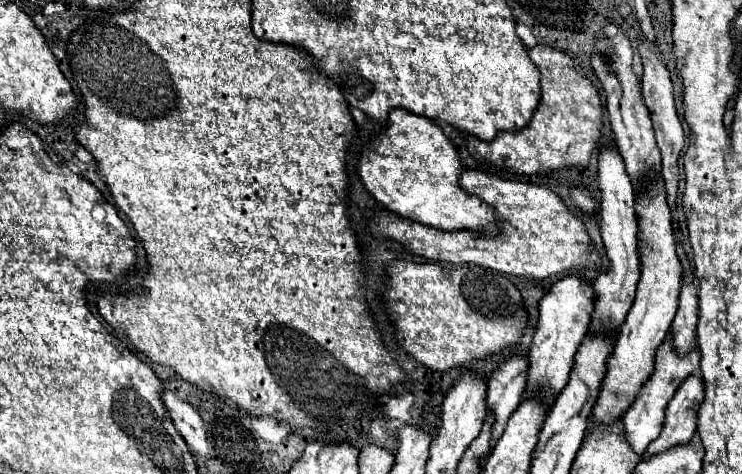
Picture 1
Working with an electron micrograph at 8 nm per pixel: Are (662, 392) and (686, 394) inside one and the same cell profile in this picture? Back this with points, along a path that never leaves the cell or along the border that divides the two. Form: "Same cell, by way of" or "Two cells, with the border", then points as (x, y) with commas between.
Two cells, with the border (648, 445), (653, 440), (656, 440), (656, 437), (660, 436), (665, 421), (666, 407), (673, 399), (677, 388), (689, 376), (699, 372)

